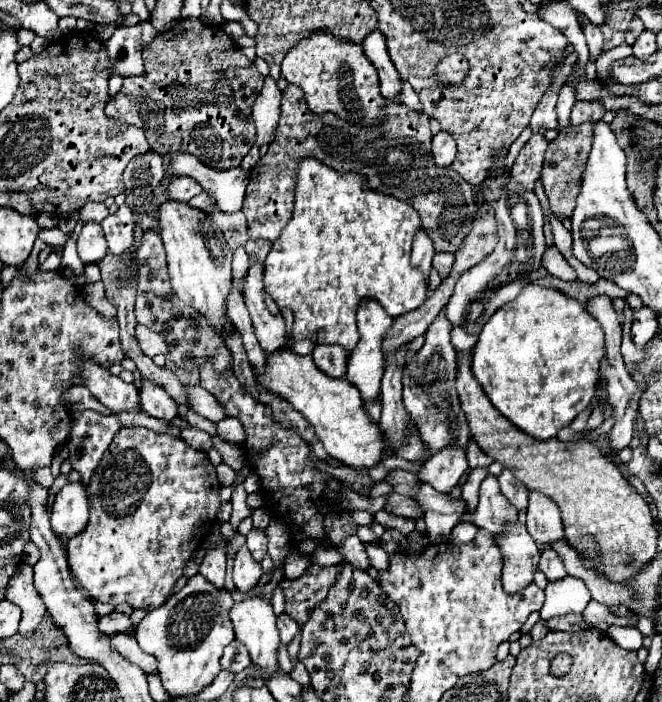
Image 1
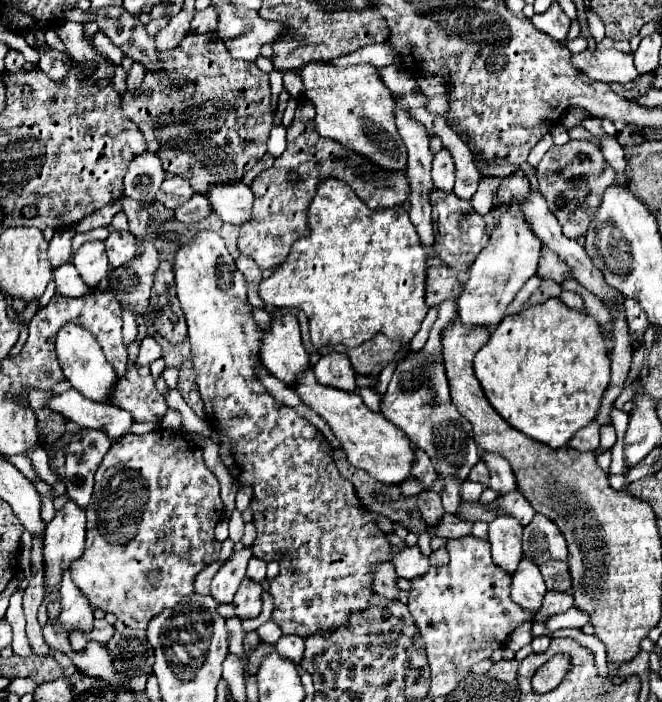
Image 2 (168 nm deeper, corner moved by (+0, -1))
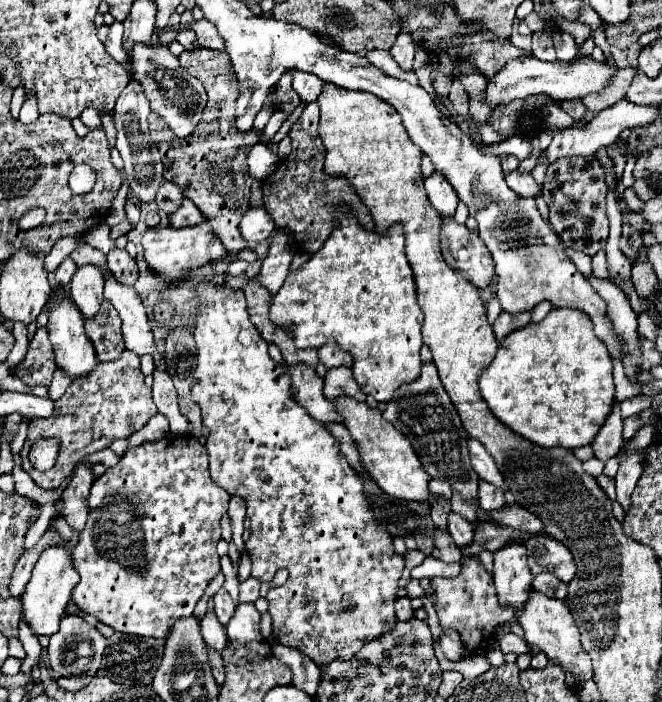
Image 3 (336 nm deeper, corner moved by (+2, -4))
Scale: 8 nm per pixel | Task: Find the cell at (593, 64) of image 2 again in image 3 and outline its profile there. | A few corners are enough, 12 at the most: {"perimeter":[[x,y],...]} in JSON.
{"perimeter":[[507,61],[487,81],[491,109],[531,95],[555,101],[599,93],[611,65]]}

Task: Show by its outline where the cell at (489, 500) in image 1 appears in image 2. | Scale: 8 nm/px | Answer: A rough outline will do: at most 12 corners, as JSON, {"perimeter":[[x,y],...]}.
{"perimeter":[[499,514],[489,522],[495,564],[515,572],[523,526],[515,516]]}

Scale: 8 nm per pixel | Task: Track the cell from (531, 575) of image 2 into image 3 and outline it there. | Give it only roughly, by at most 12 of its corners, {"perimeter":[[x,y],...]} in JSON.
{"perimeter":[[531,591],[519,623],[531,655],[593,677],[565,601]]}

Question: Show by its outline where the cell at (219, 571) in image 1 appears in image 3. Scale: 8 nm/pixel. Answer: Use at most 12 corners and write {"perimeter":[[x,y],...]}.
{"perimeter":[[225,589],[215,595],[215,613],[219,623],[227,625],[237,603]]}

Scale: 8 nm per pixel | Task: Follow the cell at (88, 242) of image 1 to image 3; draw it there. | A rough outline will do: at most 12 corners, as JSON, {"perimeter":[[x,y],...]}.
{"perimeter":[[83,265],[71,279],[71,299],[85,319],[103,301],[101,271]]}

